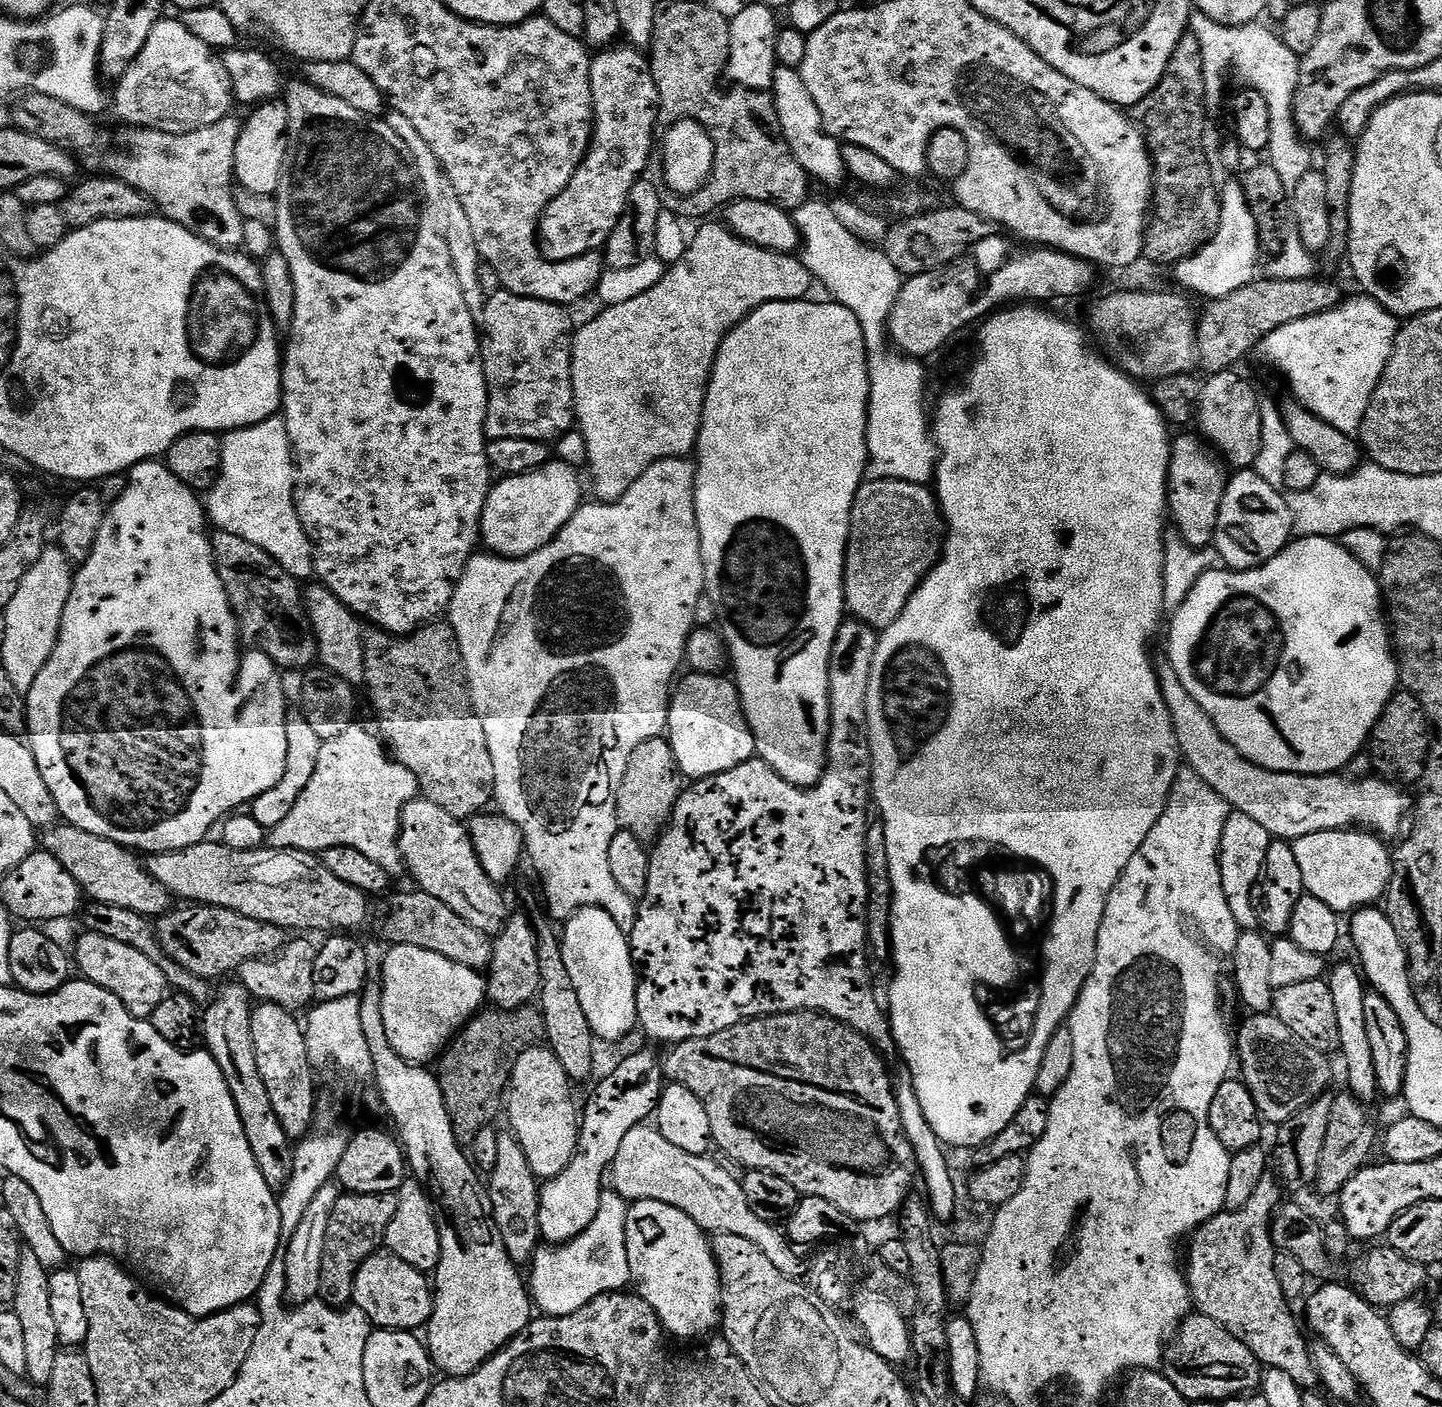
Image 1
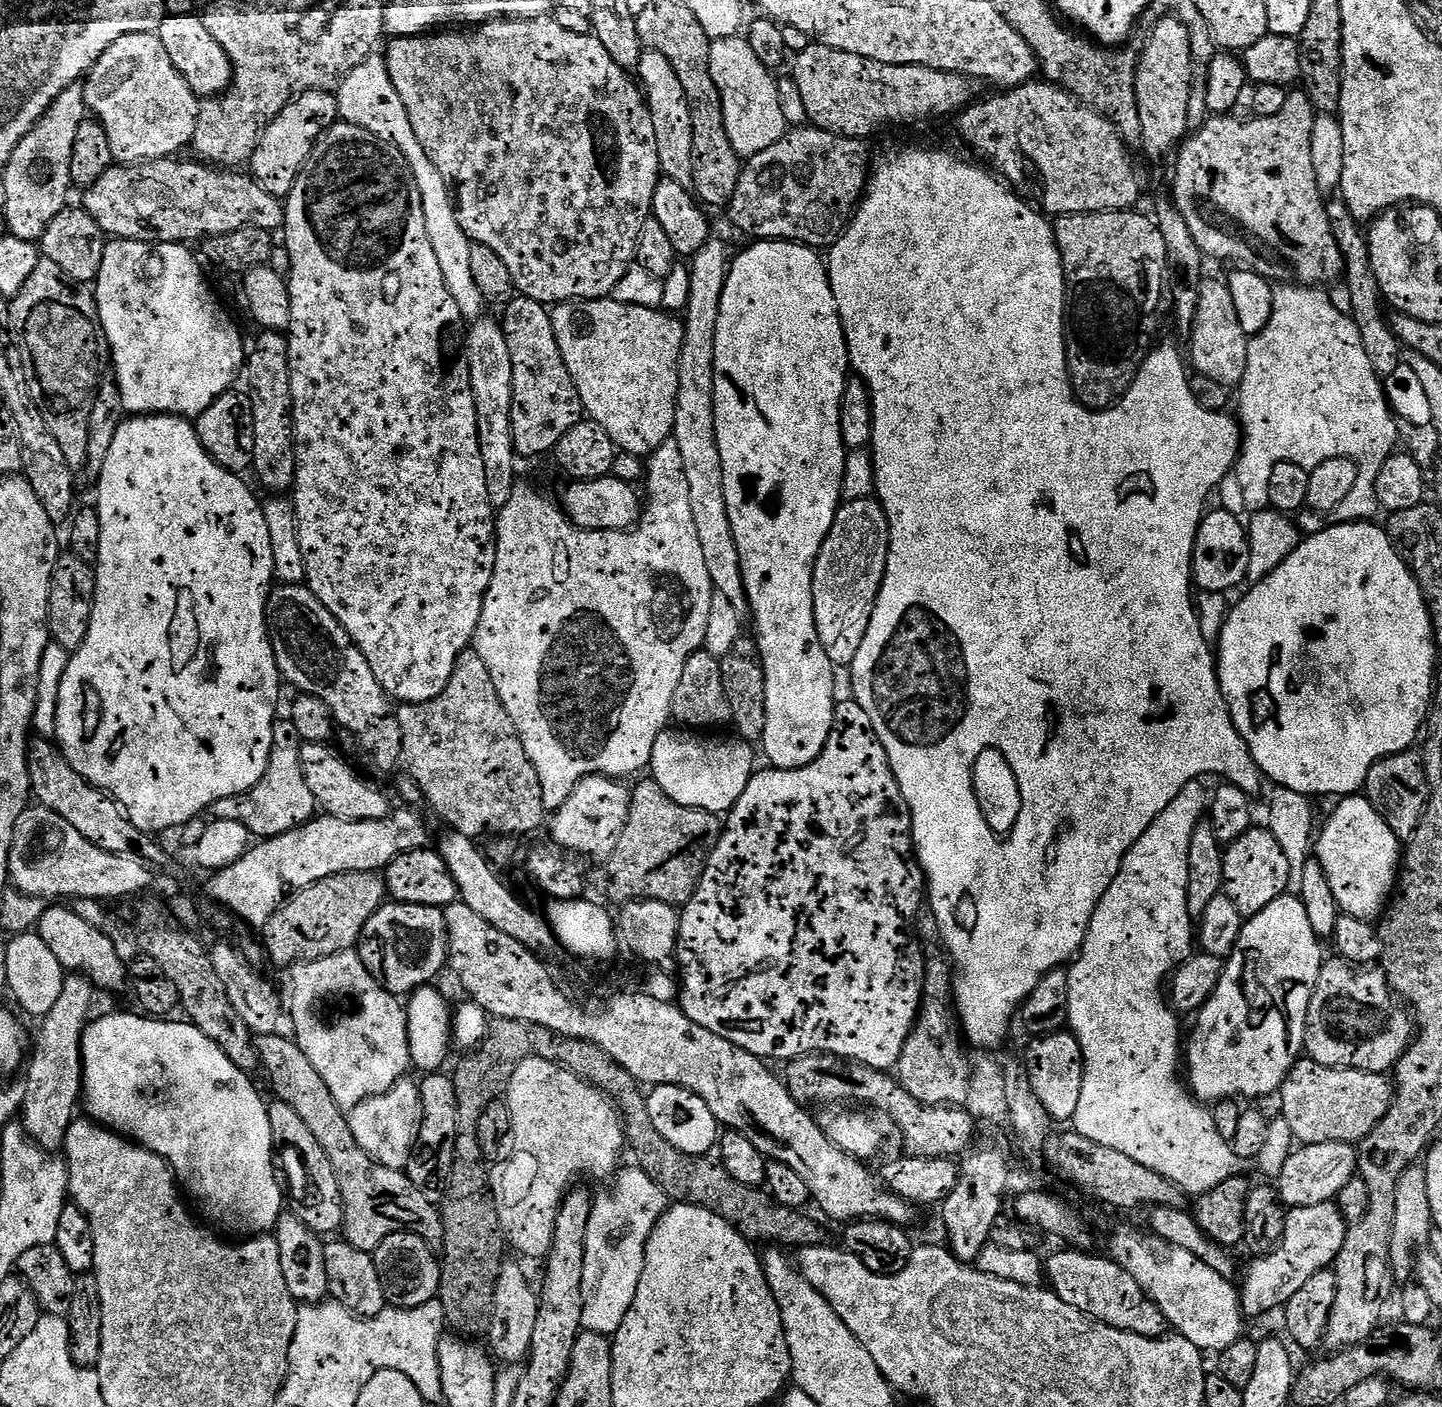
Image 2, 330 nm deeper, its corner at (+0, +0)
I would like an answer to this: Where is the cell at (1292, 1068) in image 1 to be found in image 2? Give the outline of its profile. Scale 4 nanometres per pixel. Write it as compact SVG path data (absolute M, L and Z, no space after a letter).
M1307 1058L1296 1061L1278 1093L1279 1110L1301 1145L1342 1142L1359 1145L1386 1118L1394 1084L1387 1075L1353 1068L1331 1068Z

